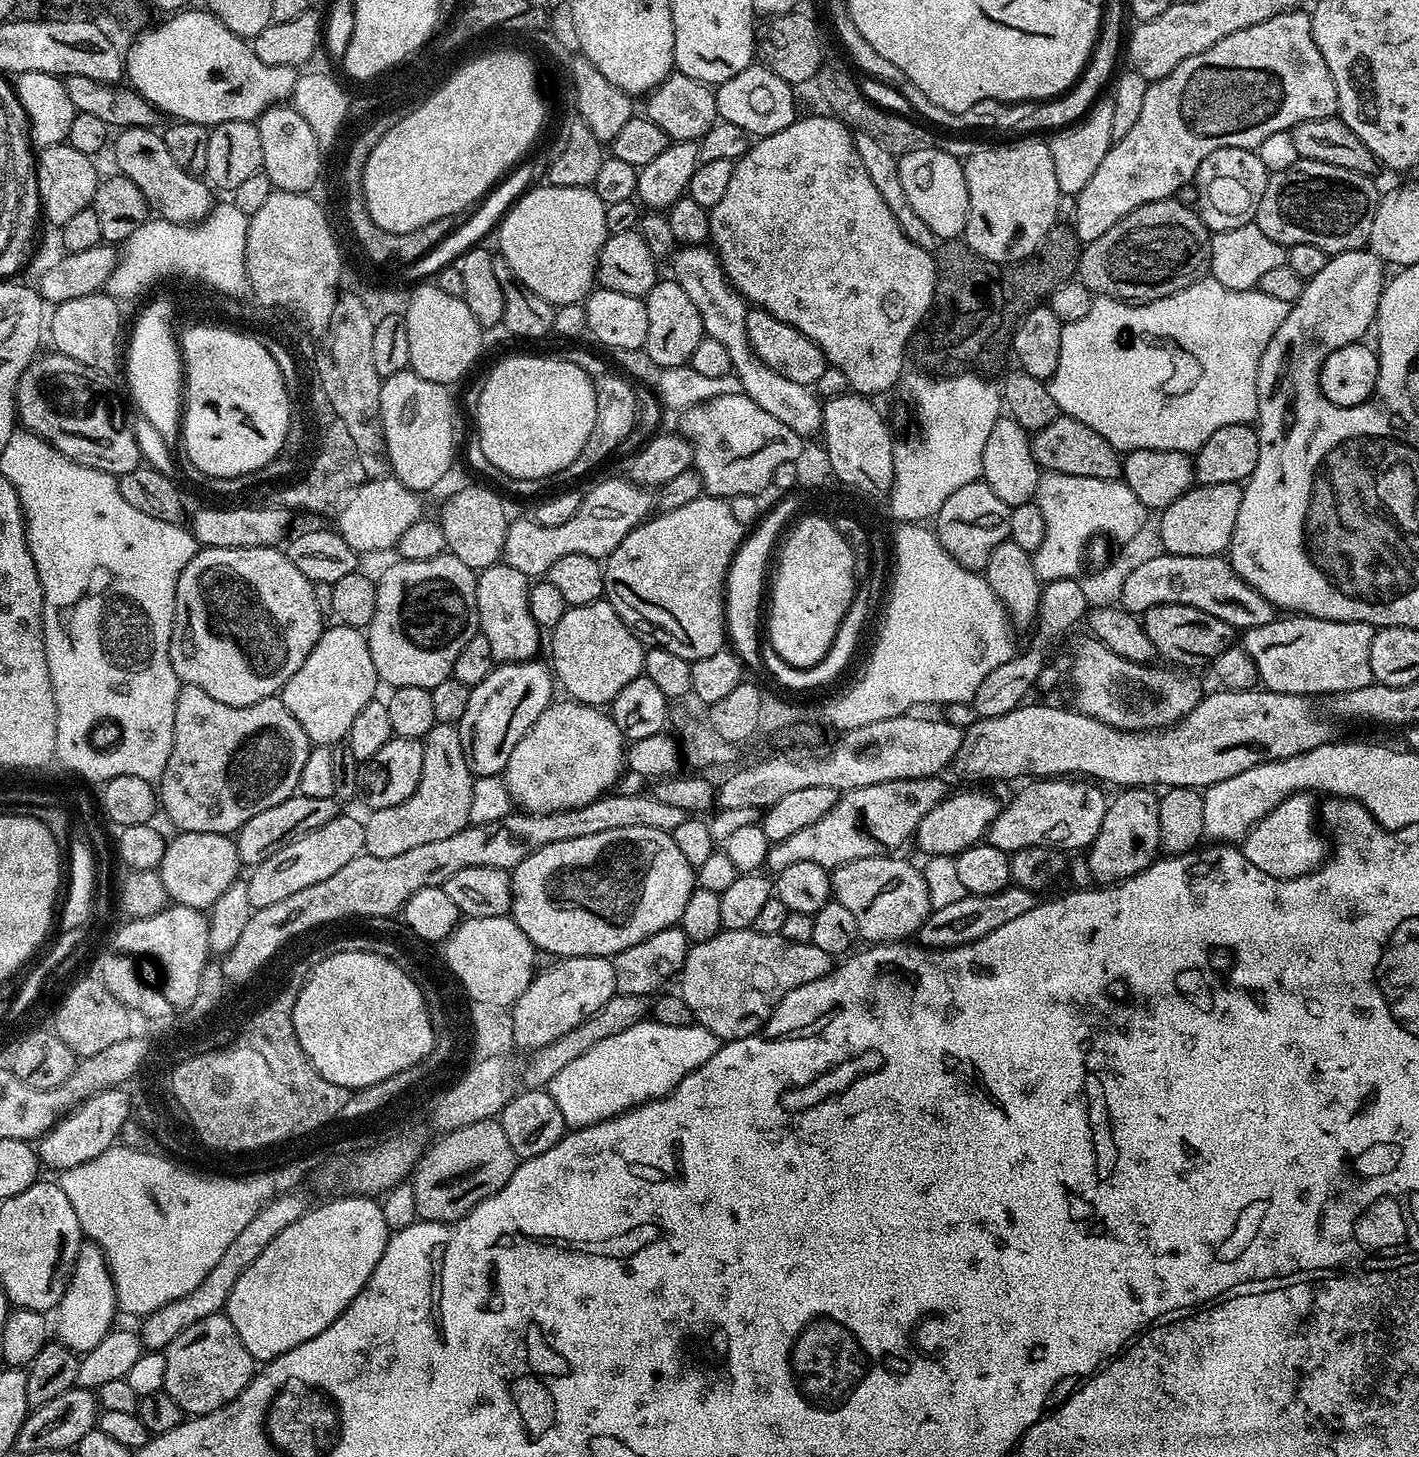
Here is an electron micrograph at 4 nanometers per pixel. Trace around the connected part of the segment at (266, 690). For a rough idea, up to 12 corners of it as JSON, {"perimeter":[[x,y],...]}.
{"perimeter":[[201,547],[170,662],[226,706],[276,696],[326,627],[279,547]]}

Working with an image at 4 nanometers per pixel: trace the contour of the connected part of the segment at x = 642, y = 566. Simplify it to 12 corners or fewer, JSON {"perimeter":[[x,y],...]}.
{"perimeter":[[707,494],[640,524],[604,596],[678,658],[725,647],[746,536]]}

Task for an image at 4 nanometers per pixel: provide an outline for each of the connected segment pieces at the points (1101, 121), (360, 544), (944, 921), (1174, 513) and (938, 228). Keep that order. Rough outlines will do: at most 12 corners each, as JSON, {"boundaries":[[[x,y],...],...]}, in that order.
{"boundaries":[[[1114,98],[1047,141],[1061,195],[1078,195],[1113,146]],[[391,474],[365,479],[335,531],[357,554],[395,549],[425,515]],[[1015,886],[960,894],[933,907],[918,940],[957,948],[986,938],[1038,903]],[[1193,486],[1159,513],[1169,556],[1229,551],[1243,487]],[[899,157],[906,199],[941,241],[963,237],[961,157]]]}

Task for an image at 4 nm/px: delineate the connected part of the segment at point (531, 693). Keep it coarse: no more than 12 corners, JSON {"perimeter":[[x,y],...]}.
{"perimeter":[[539,659],[497,663],[459,722],[473,777],[500,776],[553,703]]}

